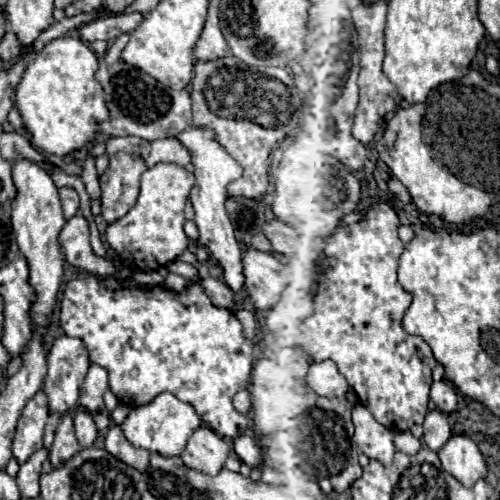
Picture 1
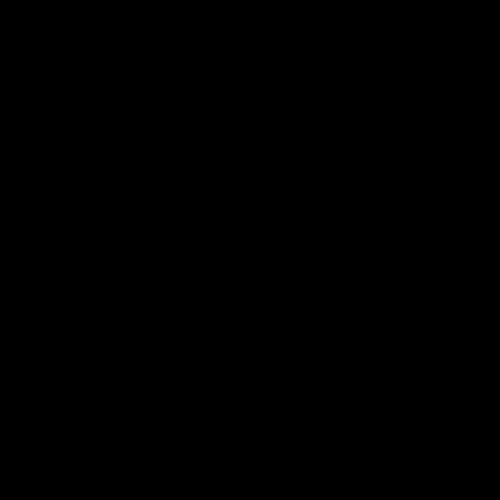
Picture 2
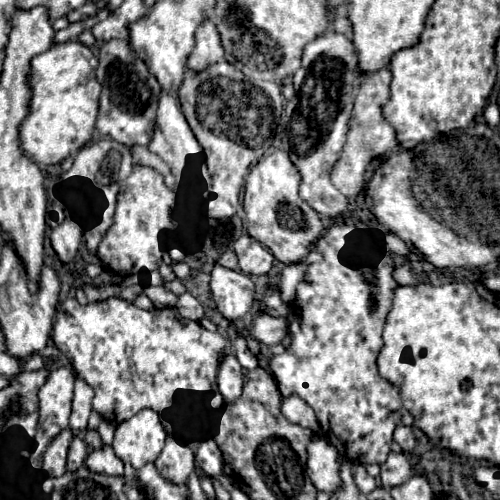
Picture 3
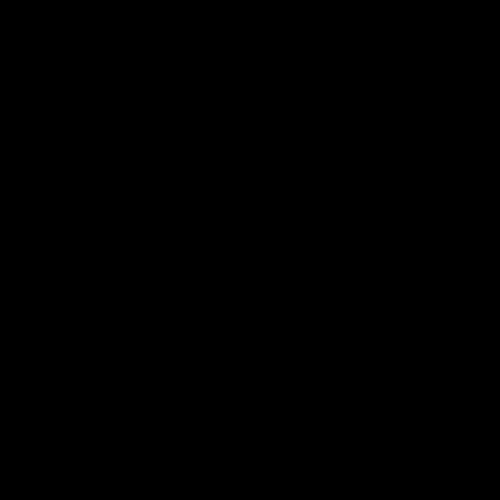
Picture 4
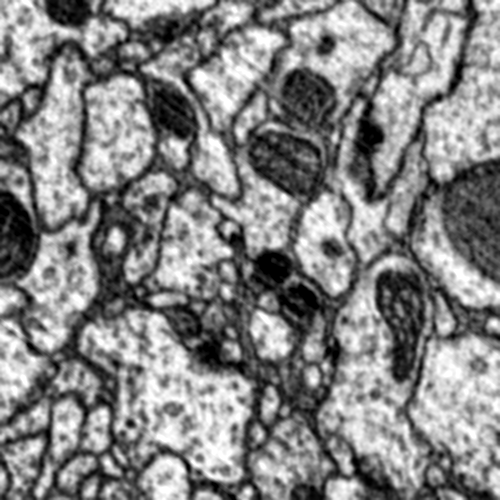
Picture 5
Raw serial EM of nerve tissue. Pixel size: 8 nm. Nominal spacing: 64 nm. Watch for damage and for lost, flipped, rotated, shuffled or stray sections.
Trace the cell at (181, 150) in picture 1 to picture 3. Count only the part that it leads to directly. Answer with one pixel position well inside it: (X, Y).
(141, 156)

